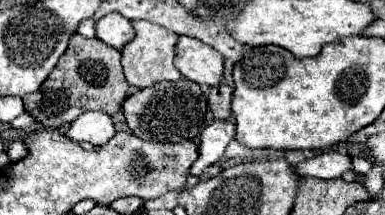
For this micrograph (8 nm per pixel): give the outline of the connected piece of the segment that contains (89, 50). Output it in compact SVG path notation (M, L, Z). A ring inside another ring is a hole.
M74 34L66 52L62 54L62 62L54 66L50 78L46 78L46 82L34 94L24 96L22 100L24 110L30 112L40 124L46 128L60 128L62 124L74 122L88 110L100 110L112 116L126 100L128 88L130 86L124 80L120 66L120 50L104 44L98 38L84 38L82 34Z

